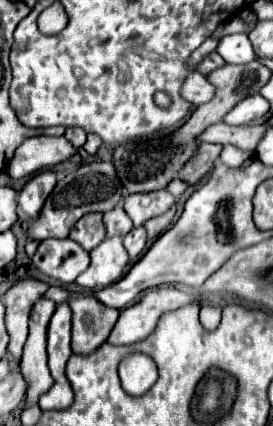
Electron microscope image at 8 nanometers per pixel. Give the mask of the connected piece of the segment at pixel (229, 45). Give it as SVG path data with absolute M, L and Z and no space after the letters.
M245 33L239 35L225 35L219 41L217 53L227 61L227 63L249 63L255 59L253 45Z

